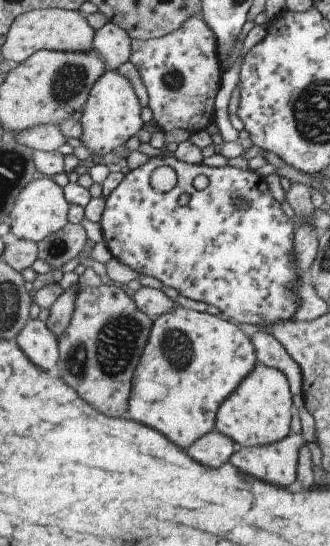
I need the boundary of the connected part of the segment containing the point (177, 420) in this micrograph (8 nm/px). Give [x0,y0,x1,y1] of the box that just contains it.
[127,307,257,448]

